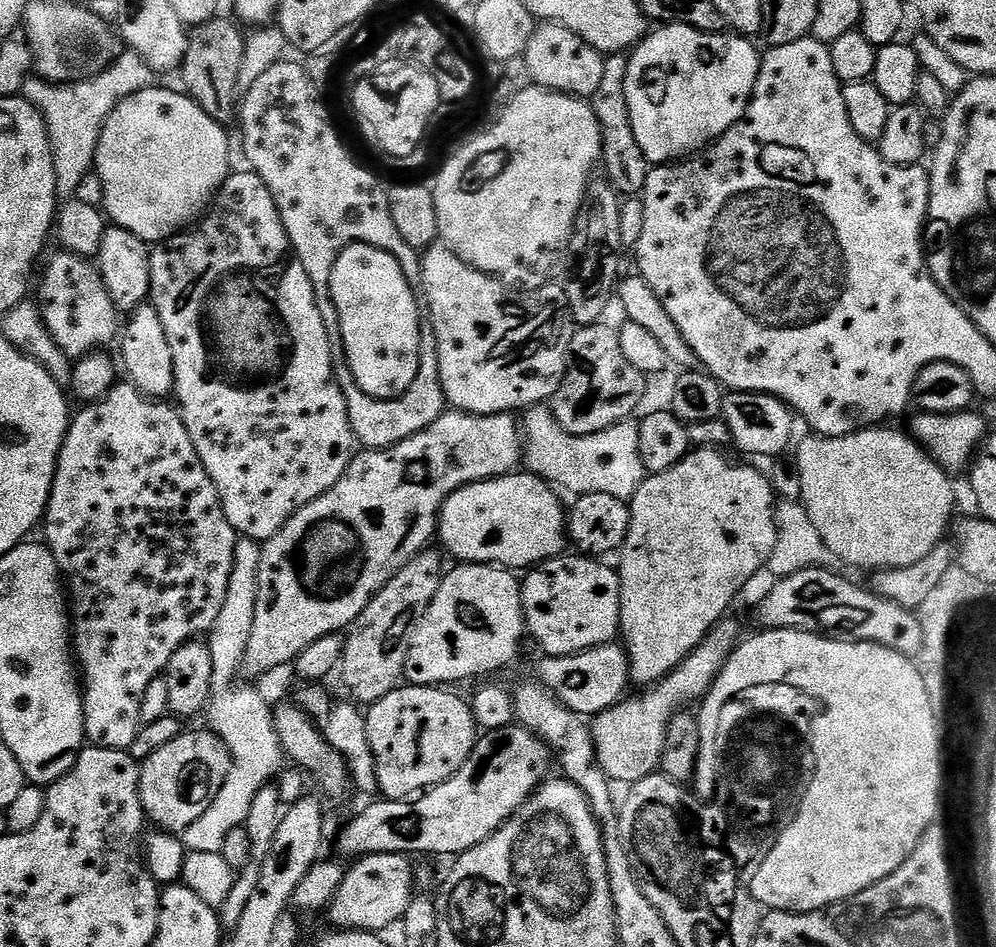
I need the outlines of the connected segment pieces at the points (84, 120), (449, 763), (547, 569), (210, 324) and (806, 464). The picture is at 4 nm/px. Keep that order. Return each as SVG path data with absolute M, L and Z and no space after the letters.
M131 50L121 51L105 72L89 80L78 80L74 84L52 84L49 80L28 79L22 96L44 115L44 125L52 143L57 197L75 197L82 178L93 171L98 138L106 118L110 118L118 102L130 98L135 92L153 87L152 79L154 73L151 66Z
M401 686L367 709L366 733L376 759L379 791L387 799L408 800L417 794L427 793L428 789L449 780L466 758L470 758L478 739L476 719L472 716L471 703L452 692L455 691L444 686Z
M561 554L537 564L523 577L520 585L522 610L529 637L540 643L541 653L549 656L573 656L591 648L601 648L617 639L620 631L620 574L608 562L601 562L587 554Z
M251 170L233 171L225 178L223 186L216 193L216 199L212 201L199 223L185 231L177 232L169 240L160 241L152 248L150 286L150 303L158 310L158 318L162 318L162 330L166 330L166 342L170 342L172 369L176 379L174 400L190 434L190 442L194 442L194 450L198 450L198 458L202 458L202 466L206 466L206 474L210 482L214 482L214 490L218 490L226 522L230 522L237 537L257 542L270 540L303 507L314 502L320 495L326 494L342 478L354 455L354 437L346 398L332 369L330 338L326 334L326 322L322 322L322 314L316 305L314 286L302 262L294 255L289 245L286 226L282 226L274 194L270 194L266 182L262 182L258 173Z
M864 426L859 430L853 430L849 436L839 436L838 438L830 438L829 436L818 436L808 434L808 437L797 443L796 456L794 455L794 463L798 466L798 474L802 474L802 494L800 500L804 508L810 514L810 522L814 522L814 530L818 530L818 534L822 534L822 542L826 542L826 546L830 546L830 550L834 550L834 554L838 554L838 558L842 558L845 566L852 564L856 568L872 568L883 570L893 566L902 564L910 564L912 562L922 562L922 558L926 558L926 554L930 554L945 539L944 536L949 535L950 529L953 527L952 511L956 508L956 496L952 493L952 484L949 473L945 472L907 431L895 432L894 429L888 428L892 426Z

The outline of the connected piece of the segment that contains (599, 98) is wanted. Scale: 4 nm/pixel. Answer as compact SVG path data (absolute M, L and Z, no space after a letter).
M612 54L605 59L602 70L602 82L598 90L590 97L594 114L598 118L598 126L602 134L604 154L603 175L617 193L624 198L636 198L641 195L646 186L646 178L650 165L646 154L642 154L642 146L638 146L638 138L634 138L634 126L630 126L630 105L626 102L626 74L628 73L628 56Z

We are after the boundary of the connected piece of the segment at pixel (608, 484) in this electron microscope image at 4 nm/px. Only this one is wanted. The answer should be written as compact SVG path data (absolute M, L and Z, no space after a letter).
M537 406L527 409L522 416L522 464L531 475L553 485L561 484L566 491L576 492L577 497L610 494L628 502L646 475L644 463L638 454L639 433L639 423L630 419L618 422L598 434L571 436L556 425L547 407Z

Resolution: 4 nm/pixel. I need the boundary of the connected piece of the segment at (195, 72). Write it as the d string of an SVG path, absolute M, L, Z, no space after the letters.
M217 18L199 25L188 37L188 49L182 65L183 91L191 96L194 102L198 102L198 106L202 106L202 110L206 110L210 118L225 126L231 125L231 120L233 123L238 116L238 85L246 39L245 33L240 33L235 28L237 25L229 20Z

